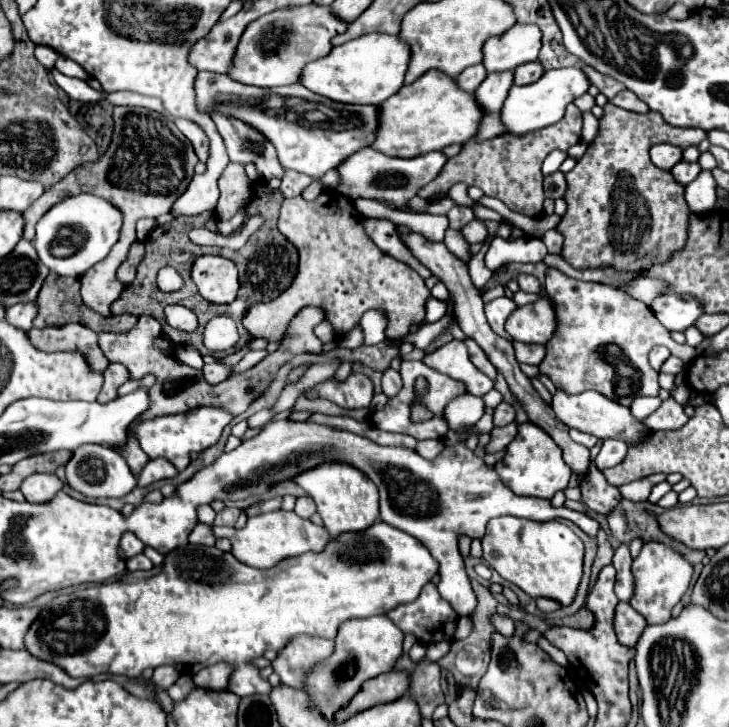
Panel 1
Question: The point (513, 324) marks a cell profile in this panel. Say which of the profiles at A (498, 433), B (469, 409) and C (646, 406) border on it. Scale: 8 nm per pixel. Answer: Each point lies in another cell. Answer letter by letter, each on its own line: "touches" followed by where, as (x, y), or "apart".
A: apart
B: apart
C: apart

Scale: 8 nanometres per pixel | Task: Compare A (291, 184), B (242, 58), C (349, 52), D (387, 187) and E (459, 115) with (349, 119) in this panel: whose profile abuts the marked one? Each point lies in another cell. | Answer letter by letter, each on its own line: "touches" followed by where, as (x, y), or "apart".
A: touches (301, 172)
B: touches (259, 86)
C: touches (332, 99)
D: touches (351, 154)
E: touches (376, 125)

